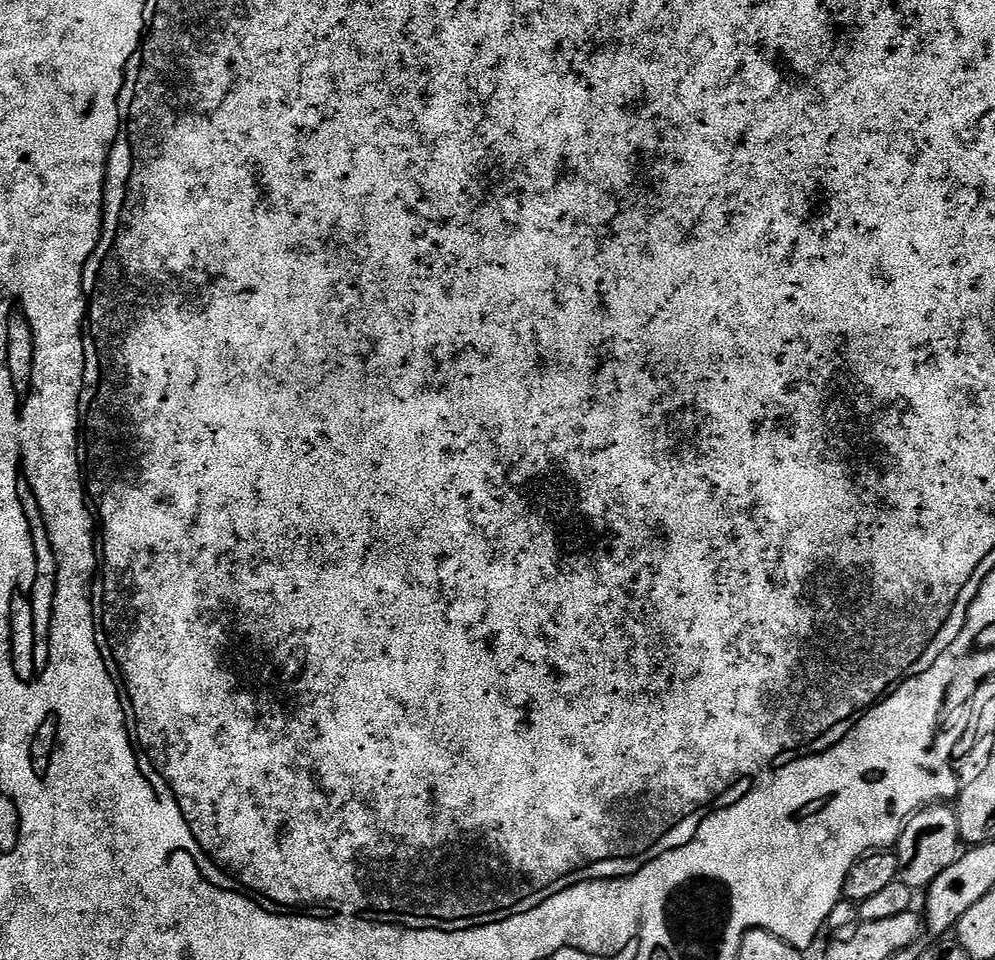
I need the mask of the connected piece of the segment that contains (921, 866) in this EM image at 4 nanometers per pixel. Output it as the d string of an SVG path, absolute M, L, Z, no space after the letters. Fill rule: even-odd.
M948 806L921 808L905 823L904 833L896 841L894 851L898 858L899 880L914 890L927 889L961 854L962 841L955 811Z

